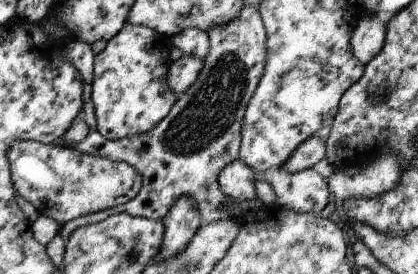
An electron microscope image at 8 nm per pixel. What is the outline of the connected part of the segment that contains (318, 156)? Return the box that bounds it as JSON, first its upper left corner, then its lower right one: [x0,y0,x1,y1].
[282,133,327,174]

